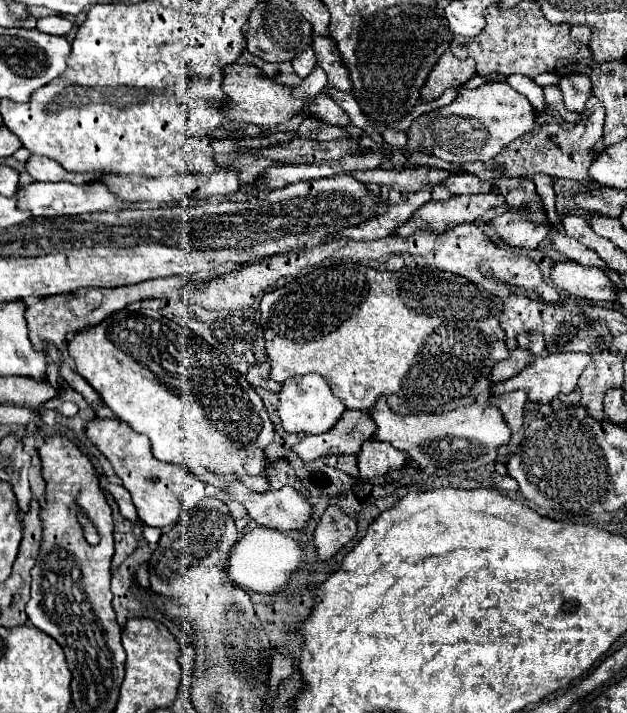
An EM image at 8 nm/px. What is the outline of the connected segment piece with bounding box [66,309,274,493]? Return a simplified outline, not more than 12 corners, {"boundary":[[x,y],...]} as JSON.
{"boundary":[[122,309],[66,349],[156,459],[270,489],[274,439],[228,355]]}

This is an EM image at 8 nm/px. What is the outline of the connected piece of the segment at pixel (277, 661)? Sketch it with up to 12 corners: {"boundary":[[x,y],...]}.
{"boundary":[[274,657],[270,673],[272,693],[292,675],[290,657]]}

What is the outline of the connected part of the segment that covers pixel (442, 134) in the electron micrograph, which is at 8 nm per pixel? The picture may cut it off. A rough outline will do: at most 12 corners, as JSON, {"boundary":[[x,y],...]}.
{"boundary":[[506,81],[458,89],[420,115],[406,149],[490,159],[536,111]]}

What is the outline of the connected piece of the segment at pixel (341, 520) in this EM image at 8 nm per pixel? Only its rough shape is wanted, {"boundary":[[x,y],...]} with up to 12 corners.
{"boundary":[[328,505],[314,533],[322,561],[356,535],[356,519]]}

